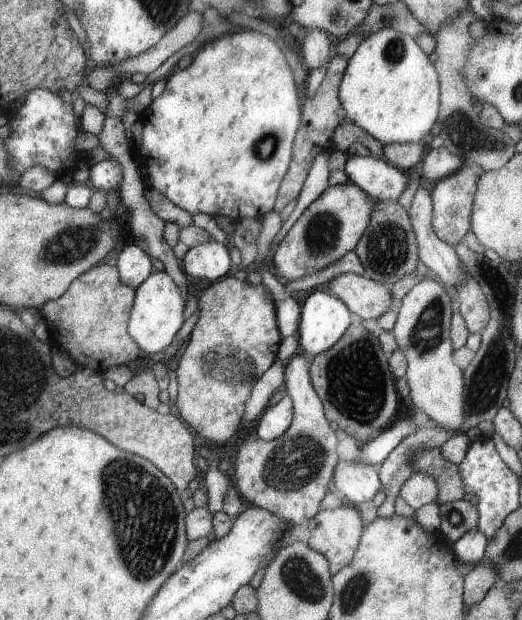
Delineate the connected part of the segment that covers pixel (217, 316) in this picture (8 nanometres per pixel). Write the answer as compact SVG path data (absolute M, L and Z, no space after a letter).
M233 277L215 280L198 298L197 322L190 331L185 353L176 369L178 377L177 409L196 433L213 443L233 443L235 435L243 431L243 419L247 419L247 407L251 407L251 395L255 387L263 383L263 375L279 363L278 351L282 343L276 307L265 283L250 284Z

